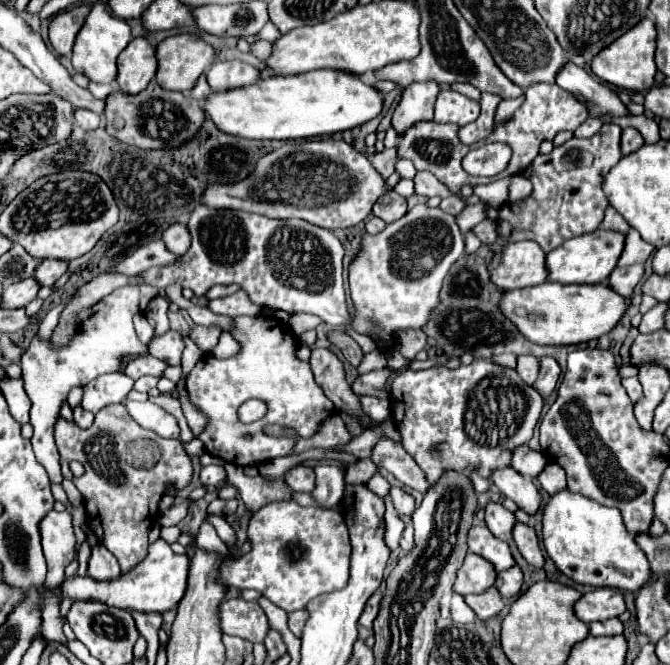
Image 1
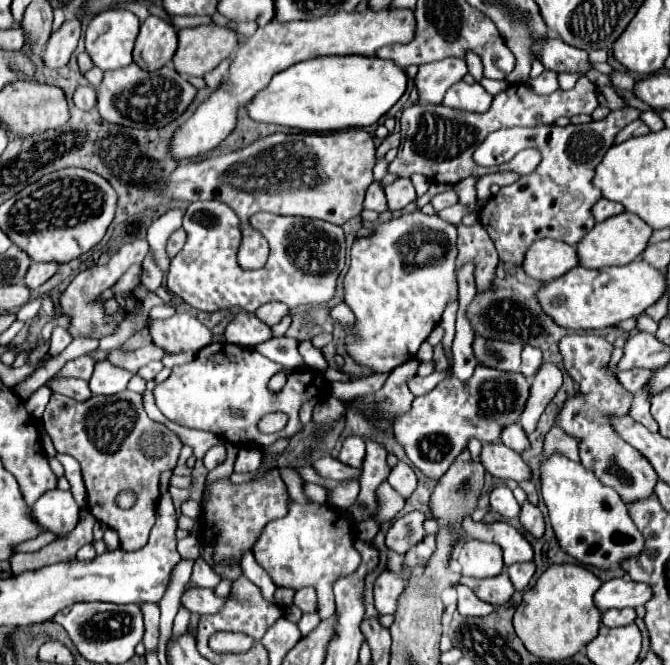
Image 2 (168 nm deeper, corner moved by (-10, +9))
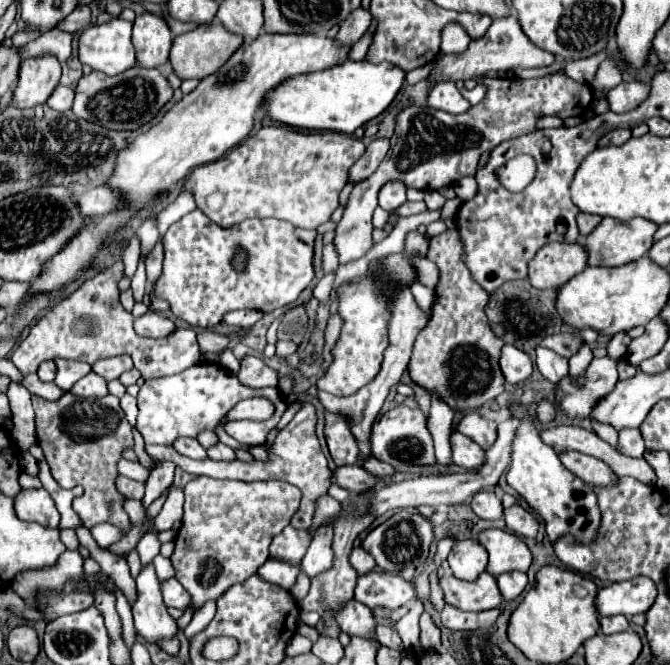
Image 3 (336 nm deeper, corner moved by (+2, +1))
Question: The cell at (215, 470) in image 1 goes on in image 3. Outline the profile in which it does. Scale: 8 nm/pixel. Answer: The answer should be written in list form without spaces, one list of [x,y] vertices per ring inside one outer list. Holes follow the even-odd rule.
[[[178,437],[172,445],[174,445],[174,449],[178,453],[182,453],[182,455],[186,455],[190,459],[204,459],[204,457],[208,457],[206,449],[192,437]]]

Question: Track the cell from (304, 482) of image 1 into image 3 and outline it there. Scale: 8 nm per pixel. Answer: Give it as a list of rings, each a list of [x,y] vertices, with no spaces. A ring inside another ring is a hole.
[[[346,465],[346,467],[338,467],[334,471],[334,483],[338,483],[340,487],[348,489],[350,493],[358,495],[358,493],[364,493],[368,489],[374,489],[382,483],[382,479],[378,479],[376,475],[368,473],[366,469],[358,467],[358,465]]]

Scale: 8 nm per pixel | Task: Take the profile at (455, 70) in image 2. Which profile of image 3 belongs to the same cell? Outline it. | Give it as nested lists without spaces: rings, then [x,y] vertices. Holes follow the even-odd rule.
[[[506,15],[500,19],[494,19],[492,25],[488,27],[488,31],[478,37],[472,39],[468,49],[464,53],[454,53],[454,55],[444,55],[438,65],[434,67],[432,75],[440,77],[444,81],[466,81],[474,75],[484,75],[490,71],[512,71],[518,67],[542,67],[542,65],[552,65],[554,63],[554,55],[550,55],[548,51],[536,49],[536,45],[532,45],[528,41],[528,37],[524,37],[518,19],[514,15]]]

